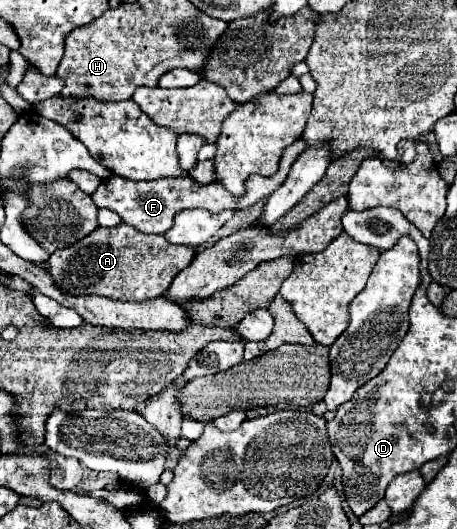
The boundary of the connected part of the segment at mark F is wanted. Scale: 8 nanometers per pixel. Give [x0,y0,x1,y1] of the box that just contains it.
[92,139,306,233]

